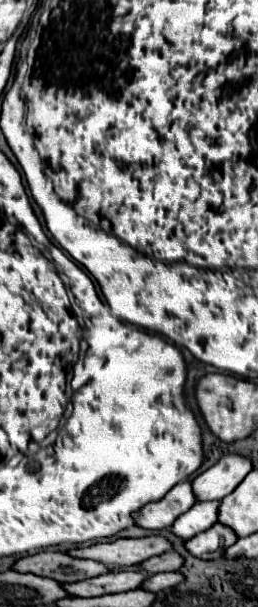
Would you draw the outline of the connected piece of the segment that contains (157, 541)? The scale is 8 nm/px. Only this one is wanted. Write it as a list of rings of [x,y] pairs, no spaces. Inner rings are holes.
[[[151,535],[141,539],[115,539],[107,543],[95,543],[83,549],[71,549],[69,555],[81,559],[95,559],[111,567],[133,567],[155,555],[173,549],[173,543],[163,535]]]

